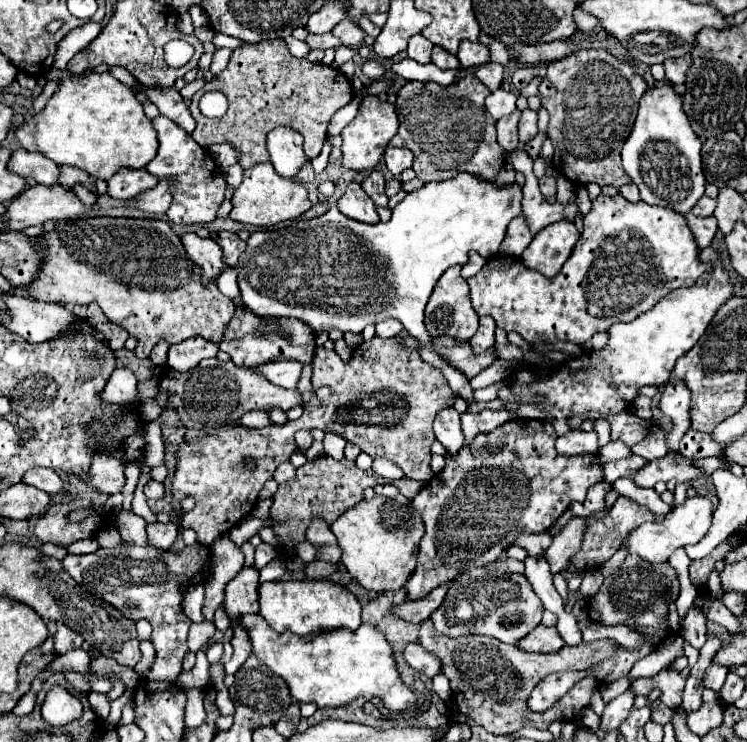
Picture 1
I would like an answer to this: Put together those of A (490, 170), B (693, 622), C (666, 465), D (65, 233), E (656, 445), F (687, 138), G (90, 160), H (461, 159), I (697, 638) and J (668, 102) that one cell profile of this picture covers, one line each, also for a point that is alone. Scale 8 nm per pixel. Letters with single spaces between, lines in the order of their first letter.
A H
B I
C
D
E
F J
G

